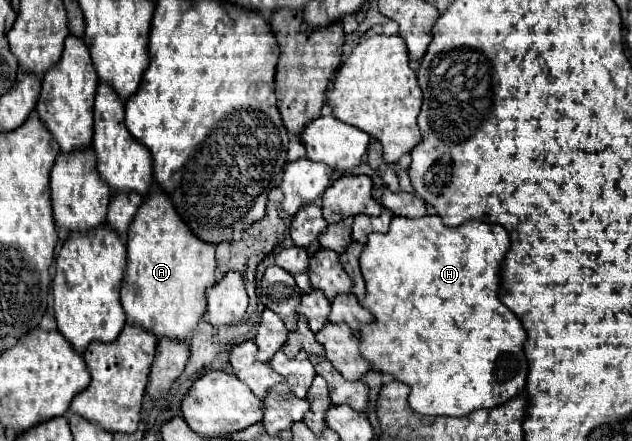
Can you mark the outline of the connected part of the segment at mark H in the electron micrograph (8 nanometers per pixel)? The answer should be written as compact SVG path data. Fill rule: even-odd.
M437 214L433 216L421 216L421 218L401 218L395 216L391 220L389 232L373 232L369 234L369 240L361 252L359 264L361 264L361 274L365 278L367 294L363 298L363 306L371 310L375 316L375 322L361 326L359 335L359 350L361 356L371 364L373 370L381 374L391 374L395 380L407 384L411 388L409 392L409 406L413 412L425 414L425 416L467 416L479 408L495 408L511 400L513 396L525 394L525 380L527 380L527 362L523 356L523 342L525 342L525 330L519 322L519 318L499 302L497 298L497 288L499 288L499 270L501 262L509 250L509 234L505 228L499 224L485 224L481 220L469 220L463 226L449 228L441 222Z

